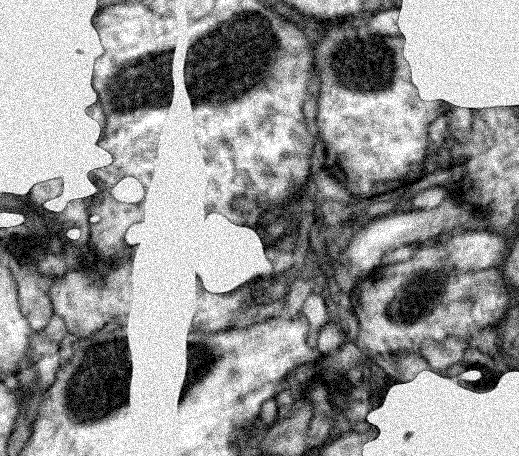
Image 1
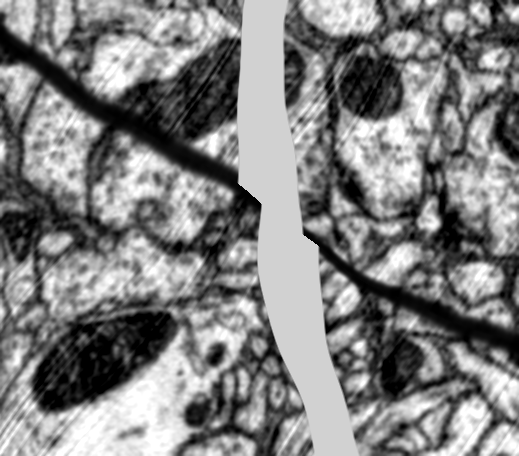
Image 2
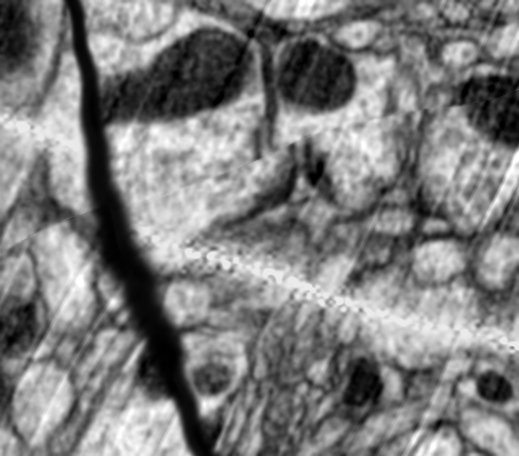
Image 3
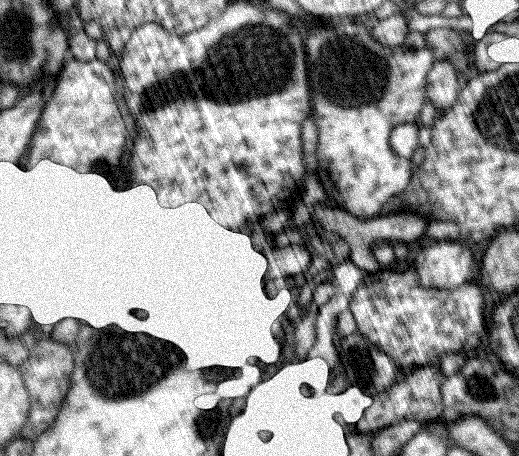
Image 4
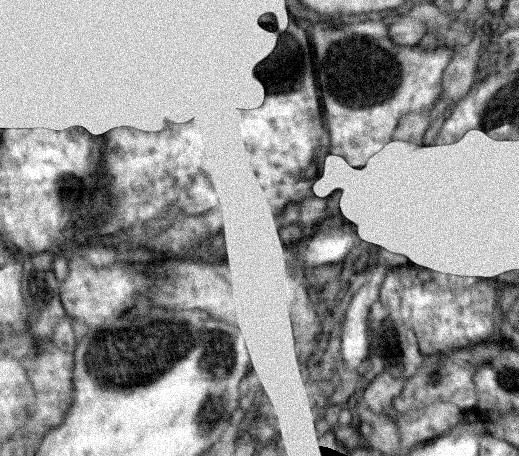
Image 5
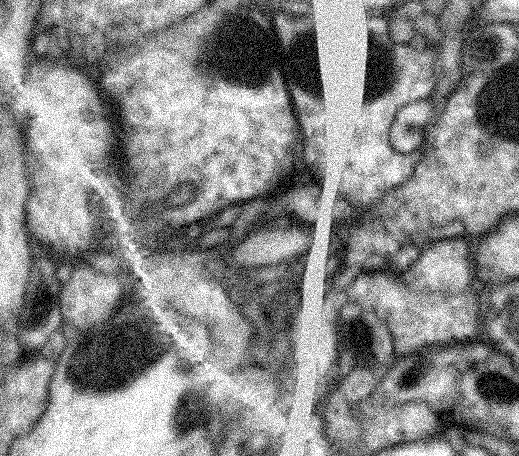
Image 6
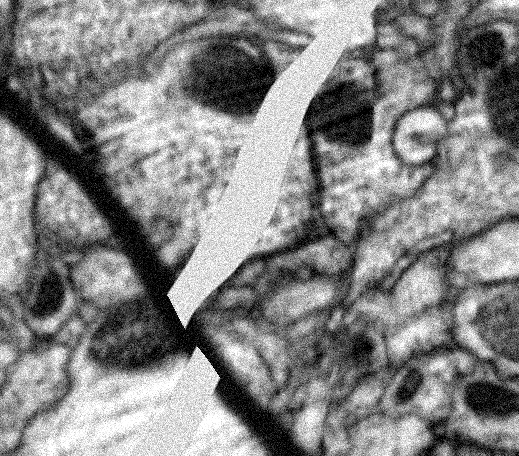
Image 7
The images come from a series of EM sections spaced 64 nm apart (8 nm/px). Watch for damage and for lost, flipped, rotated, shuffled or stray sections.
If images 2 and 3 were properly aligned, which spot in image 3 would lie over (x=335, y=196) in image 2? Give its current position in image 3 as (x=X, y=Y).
(x=299, y=180)

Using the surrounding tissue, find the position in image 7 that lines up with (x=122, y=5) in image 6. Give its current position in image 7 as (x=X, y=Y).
(x=94, y=34)

